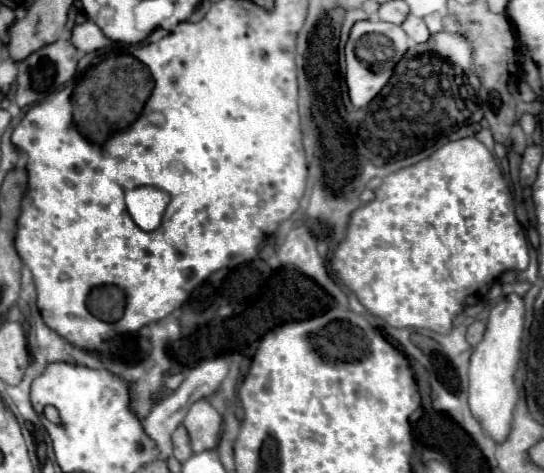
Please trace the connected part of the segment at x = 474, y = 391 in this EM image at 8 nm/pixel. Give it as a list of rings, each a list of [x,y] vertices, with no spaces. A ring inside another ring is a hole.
[[[515,293],[507,295],[497,305],[497,317],[489,323],[483,341],[473,349],[471,367],[469,367],[469,405],[473,415],[485,427],[485,431],[493,437],[493,441],[501,443],[511,431],[511,417],[517,405],[519,393],[515,387],[515,371],[521,357],[521,335],[525,321],[525,305],[523,299]]]

